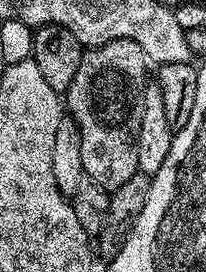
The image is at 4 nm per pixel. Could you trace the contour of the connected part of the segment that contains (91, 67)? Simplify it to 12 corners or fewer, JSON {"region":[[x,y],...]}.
{"region":[[137,41],[84,50],[66,114],[83,174],[115,191],[139,169],[149,60]]}

